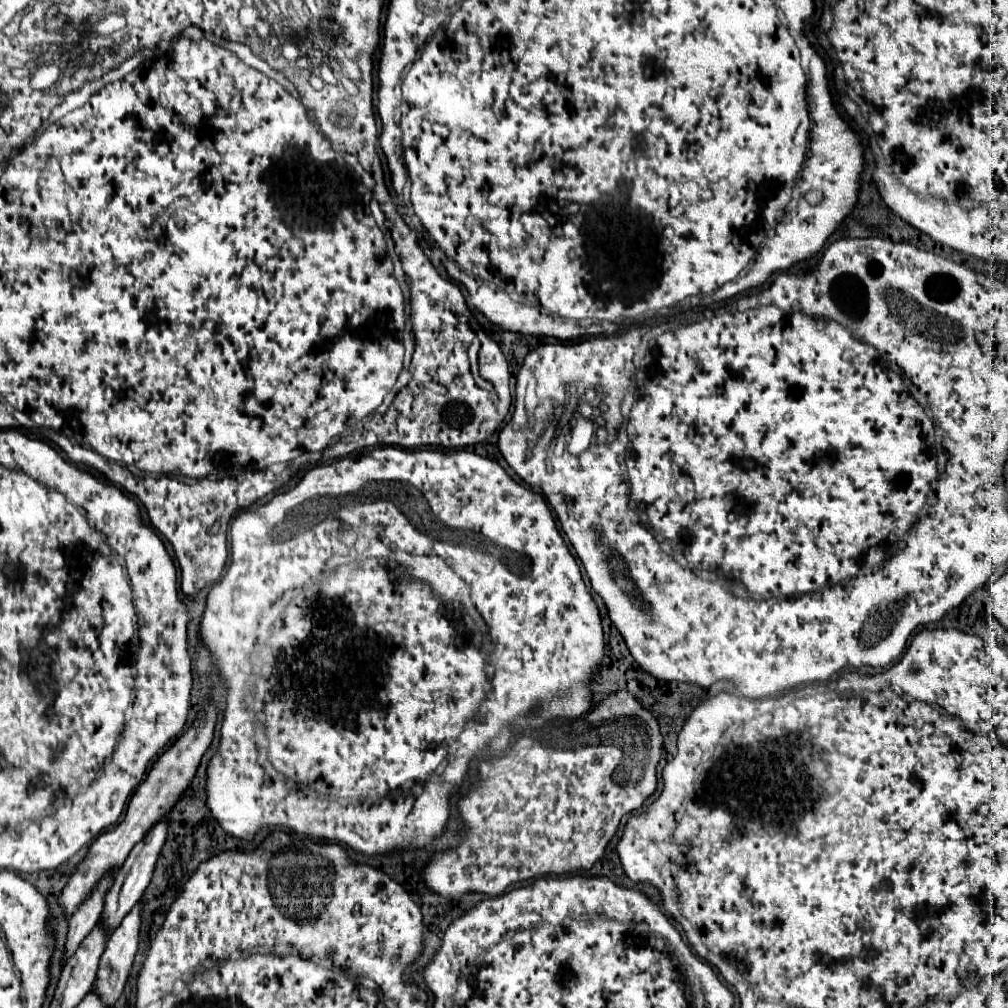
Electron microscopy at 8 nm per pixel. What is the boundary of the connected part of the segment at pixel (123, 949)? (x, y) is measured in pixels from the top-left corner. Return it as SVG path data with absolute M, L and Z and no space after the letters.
M141 901L123 917L121 925L109 935L105 953L101 955L99 961L95 987L109 1007L115 1005L129 977L139 945L139 929L141 929Z

